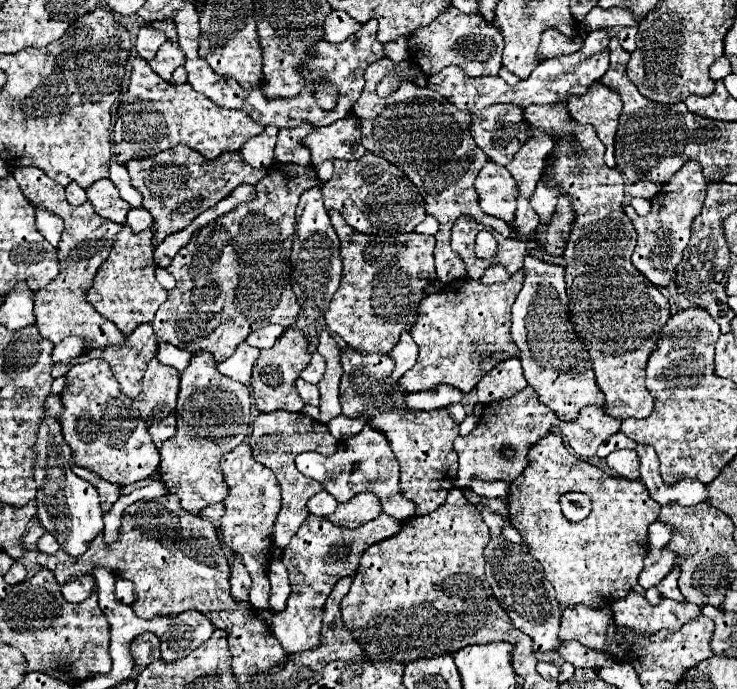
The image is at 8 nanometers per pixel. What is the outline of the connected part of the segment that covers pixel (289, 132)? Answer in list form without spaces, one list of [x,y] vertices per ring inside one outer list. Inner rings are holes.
[[[302,122],[296,128],[280,128],[276,150],[274,150],[276,160],[308,166],[310,164],[310,150],[302,142],[314,130],[316,130],[316,126],[310,122]]]

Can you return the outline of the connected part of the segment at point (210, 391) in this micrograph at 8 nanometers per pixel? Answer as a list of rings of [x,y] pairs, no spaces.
[[[194,352],[190,364],[180,374],[178,392],[178,434],[160,450],[160,478],[170,494],[180,498],[180,504],[190,514],[200,514],[206,506],[222,502],[228,496],[228,486],[220,468],[220,458],[244,442],[250,428],[252,398],[244,384],[222,376],[210,352]]]

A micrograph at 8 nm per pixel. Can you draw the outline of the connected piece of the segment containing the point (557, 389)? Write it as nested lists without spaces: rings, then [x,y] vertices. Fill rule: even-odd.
[[[526,254],[522,272],[522,290],[512,306],[512,338],[520,348],[520,360],[528,384],[548,408],[562,416],[562,420],[574,418],[586,404],[602,406],[602,390],[594,380],[590,356],[586,346],[576,338],[574,326],[568,318],[564,266]]]

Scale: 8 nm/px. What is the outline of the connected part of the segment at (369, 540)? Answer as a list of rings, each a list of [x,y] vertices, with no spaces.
[[[384,512],[378,518],[354,530],[336,526],[328,518],[322,518],[322,516],[310,514],[306,518],[306,522],[298,528],[290,544],[282,550],[282,562],[288,568],[290,586],[292,586],[288,604],[284,610],[272,614],[270,618],[272,632],[288,654],[304,652],[304,650],[318,646],[318,632],[322,626],[324,602],[328,594],[332,592],[332,586],[336,584],[336,580],[342,576],[354,576],[354,570],[358,568],[358,560],[362,552],[368,546],[394,536],[398,528],[400,528],[400,522],[386,516]]]

